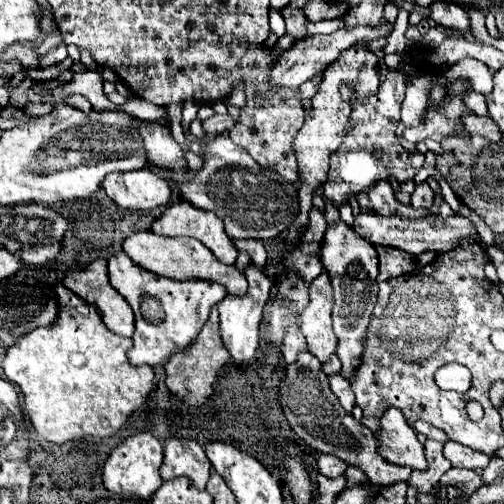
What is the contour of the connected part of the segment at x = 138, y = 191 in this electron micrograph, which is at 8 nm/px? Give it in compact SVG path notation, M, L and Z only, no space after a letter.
M148 169L112 173L102 183L106 195L120 207L146 211L170 203L170 183Z

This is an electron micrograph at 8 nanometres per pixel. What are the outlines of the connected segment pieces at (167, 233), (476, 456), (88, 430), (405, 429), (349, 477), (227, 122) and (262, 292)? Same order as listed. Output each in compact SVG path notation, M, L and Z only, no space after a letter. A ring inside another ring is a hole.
M178 201L166 207L160 219L152 223L152 233L162 237L194 237L204 243L218 261L234 265L238 251L224 231L224 223L210 211L200 211L188 201Z
M448 441L444 445L444 457L454 465L454 467L462 467L462 469L472 469L472 471L480 471L488 465L490 457L488 455L480 455L478 451L472 451L470 447L464 447L460 443L452 443Z
M66 289L66 299L60 299L58 309L60 313L56 317L56 325L36 329L18 339L16 345L8 349L4 359L4 375L24 393L24 405L30 421L36 433L46 441L62 445L66 441L84 439L86 435L112 437L148 399L148 393L152 391L154 371L152 367L132 367L126 357L128 349L132 347L132 339L112 335L104 327L96 307L84 303L84 299L74 295L70 289Z
M394 407L386 409L380 417L376 431L378 453L394 465L408 465L412 469L426 469L424 445L416 439L416 431L406 423L404 415Z
M348 465L348 469L346 469L346 485L348 487L354 487L356 483L366 483L364 479L366 479L366 473L360 467Z
M224 113L224 115L214 115L214 117L206 119L202 123L202 127L206 133L222 133L222 131L228 131L236 123L238 123L238 117L230 117L228 113Z
M250 265L246 269L246 279L248 279L248 293L244 297L234 297L234 295L226 295L220 303L218 303L218 311L220 311L220 335L224 341L224 347L228 349L228 353L232 355L232 359L236 363L248 363L256 351L260 349L260 323L264 317L264 305L270 297L270 279L256 269L254 265Z

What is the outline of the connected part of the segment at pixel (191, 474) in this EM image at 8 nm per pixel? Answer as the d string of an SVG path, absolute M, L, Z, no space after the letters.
M168 439L164 445L160 477L164 481L188 477L196 489L204 489L210 477L210 463L204 449L190 439Z

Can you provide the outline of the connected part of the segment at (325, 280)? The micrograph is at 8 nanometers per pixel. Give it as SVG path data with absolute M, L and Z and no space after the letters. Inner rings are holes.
M326 271L310 283L310 303L300 315L300 329L308 341L310 353L322 363L336 351L336 335L332 331L334 289Z

